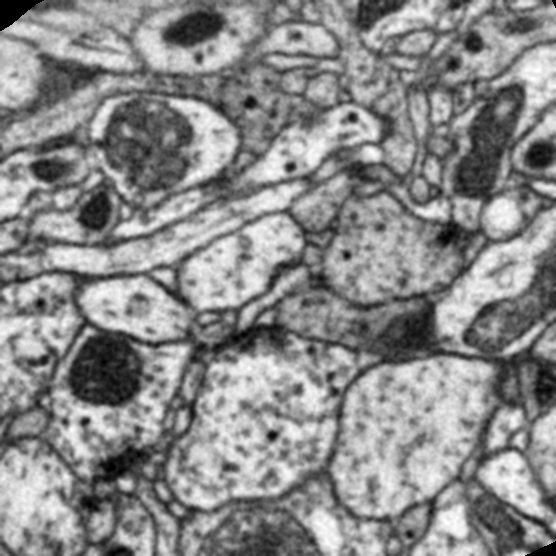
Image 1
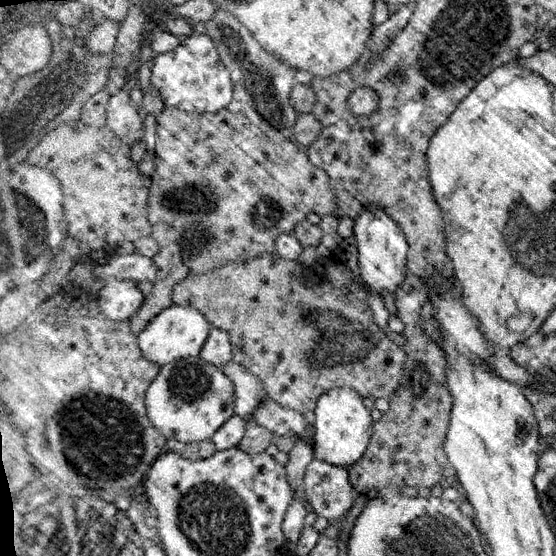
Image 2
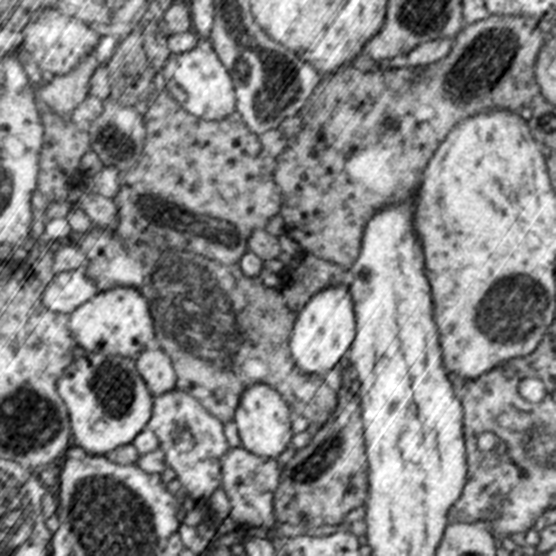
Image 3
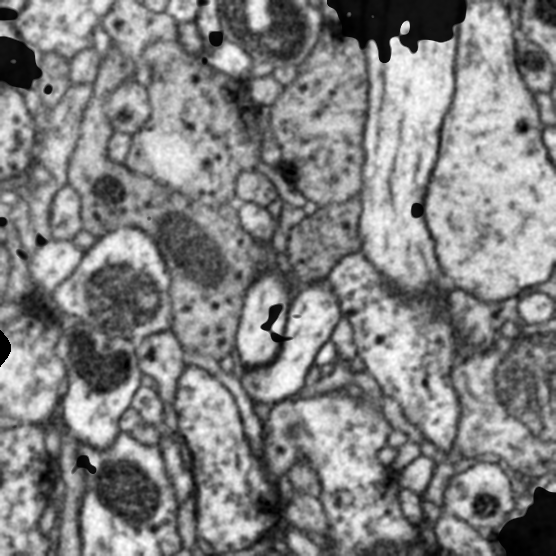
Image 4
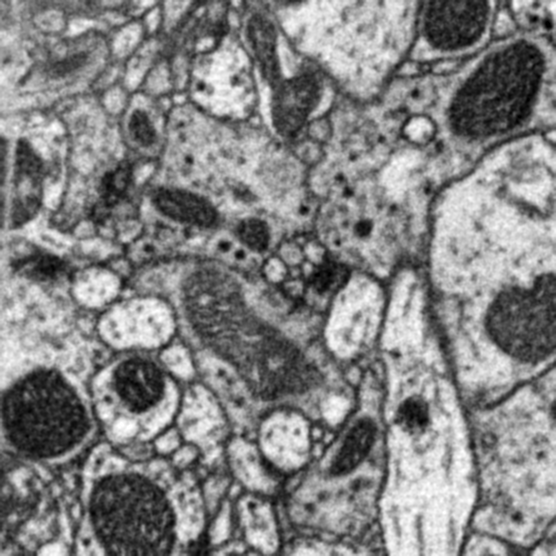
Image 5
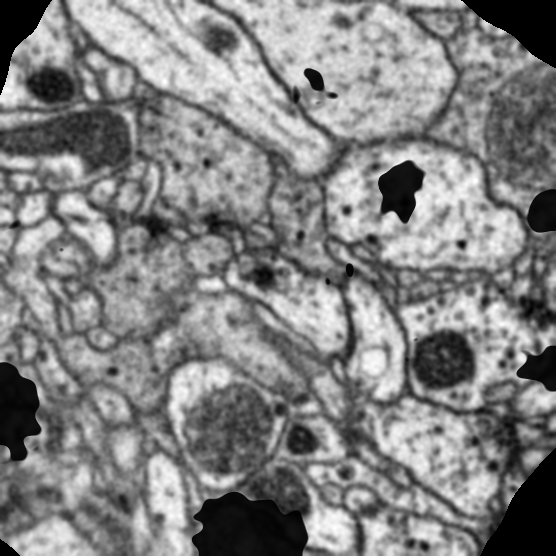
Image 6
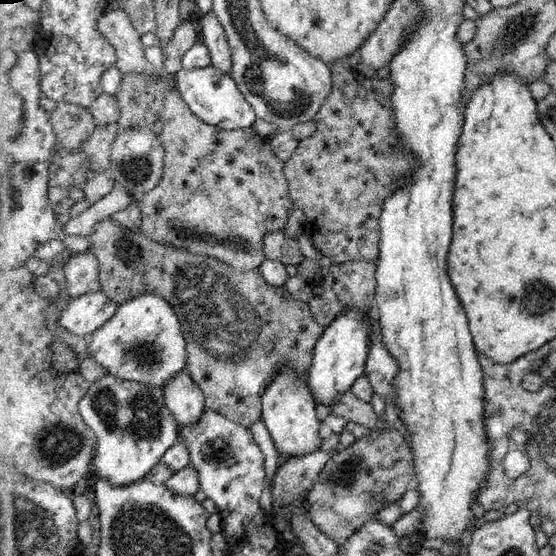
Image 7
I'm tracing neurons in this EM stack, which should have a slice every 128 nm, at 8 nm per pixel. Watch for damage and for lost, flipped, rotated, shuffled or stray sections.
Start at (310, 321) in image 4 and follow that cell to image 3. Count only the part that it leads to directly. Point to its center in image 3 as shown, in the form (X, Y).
(323, 333)

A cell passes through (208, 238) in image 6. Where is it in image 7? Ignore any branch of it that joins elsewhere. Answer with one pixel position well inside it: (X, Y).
(280, 247)

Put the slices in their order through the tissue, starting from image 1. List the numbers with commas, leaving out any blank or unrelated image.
1, 6, 4, 7, 3, 5, 2

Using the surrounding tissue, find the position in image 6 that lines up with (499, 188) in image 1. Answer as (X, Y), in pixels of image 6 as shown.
(96, 103)

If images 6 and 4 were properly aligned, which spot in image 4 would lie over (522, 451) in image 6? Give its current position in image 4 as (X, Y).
(273, 550)

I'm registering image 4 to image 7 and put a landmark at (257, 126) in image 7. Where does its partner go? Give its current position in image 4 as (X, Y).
(242, 69)

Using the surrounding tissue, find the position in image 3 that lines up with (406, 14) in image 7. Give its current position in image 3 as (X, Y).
(396, 12)

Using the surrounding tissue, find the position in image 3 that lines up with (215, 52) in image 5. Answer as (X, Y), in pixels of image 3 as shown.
(189, 50)

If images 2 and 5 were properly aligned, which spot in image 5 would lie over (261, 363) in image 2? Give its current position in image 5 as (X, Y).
(217, 376)

